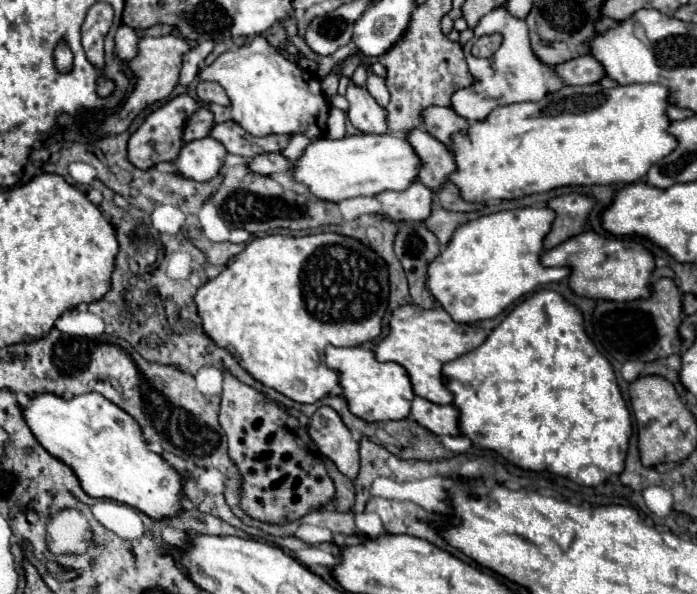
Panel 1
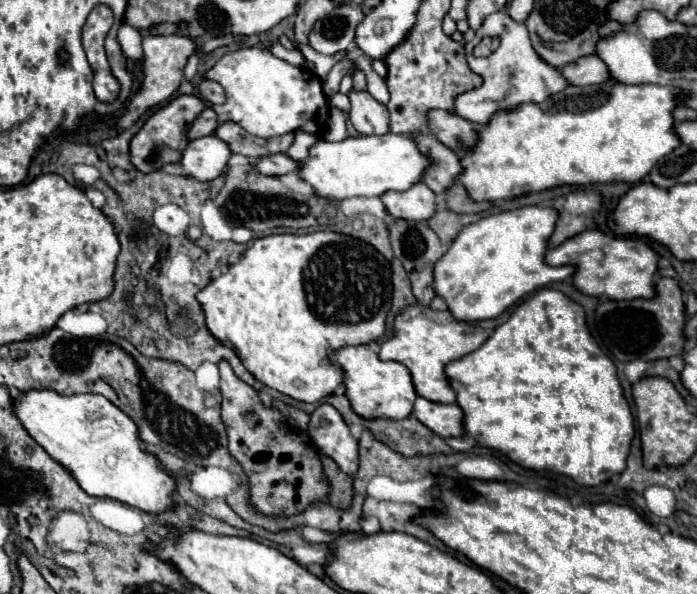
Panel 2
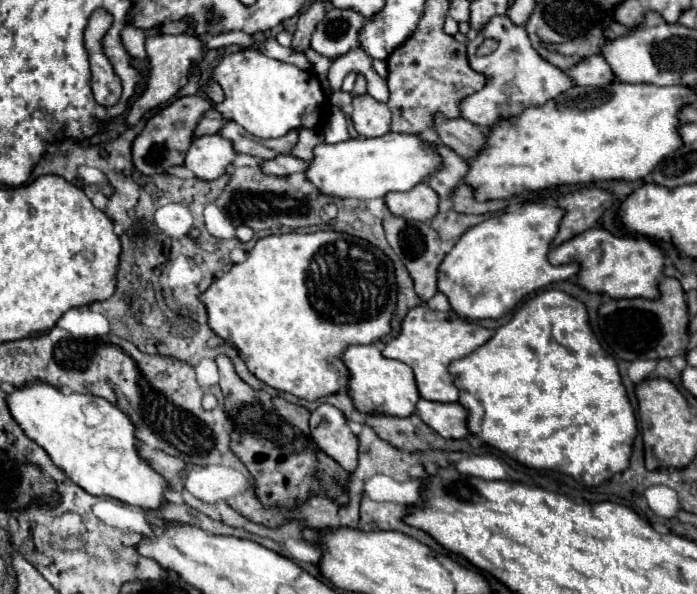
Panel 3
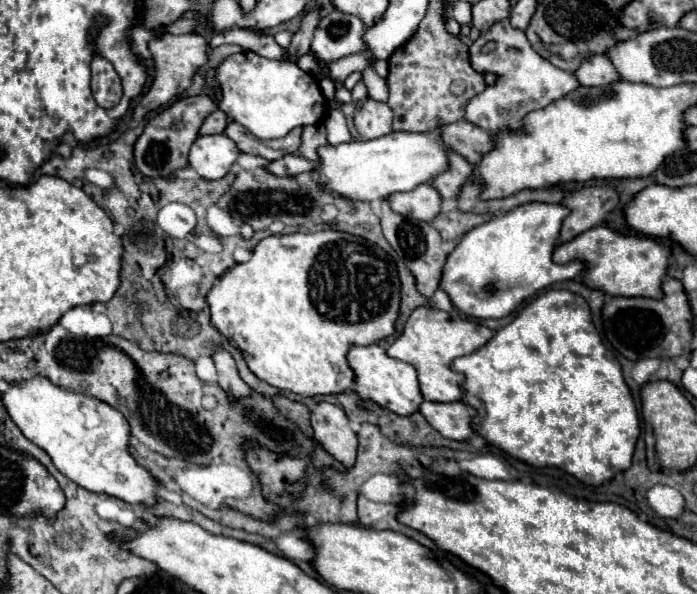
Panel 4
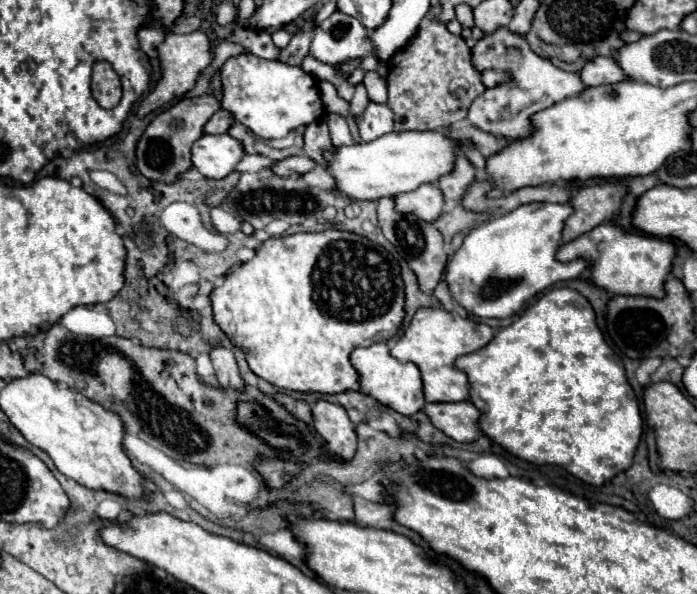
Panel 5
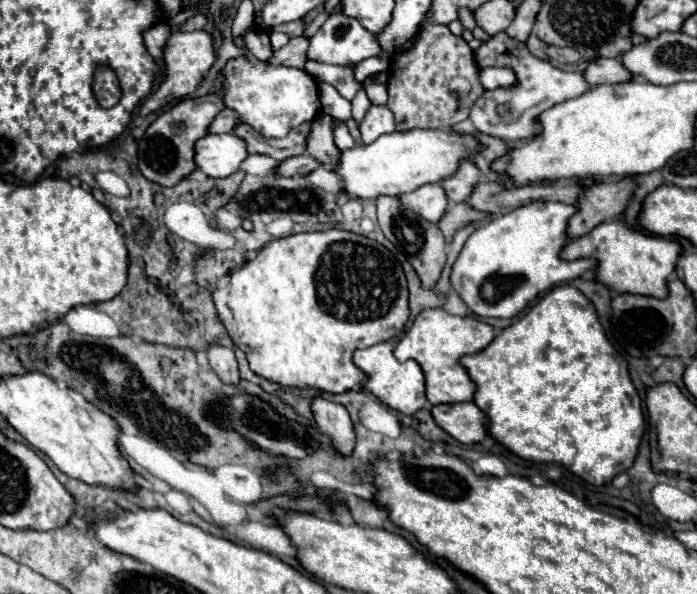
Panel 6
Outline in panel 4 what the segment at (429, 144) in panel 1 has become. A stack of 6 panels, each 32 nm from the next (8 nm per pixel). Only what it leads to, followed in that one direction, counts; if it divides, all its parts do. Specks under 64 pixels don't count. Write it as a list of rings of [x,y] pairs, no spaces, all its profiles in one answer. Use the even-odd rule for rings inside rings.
[[[452,152],[452,164],[448,168],[448,172],[436,176],[436,180],[432,182],[434,188],[442,194],[444,200],[456,200],[462,186],[472,178],[472,164],[468,164],[468,160],[464,156],[460,156],[458,152]]]

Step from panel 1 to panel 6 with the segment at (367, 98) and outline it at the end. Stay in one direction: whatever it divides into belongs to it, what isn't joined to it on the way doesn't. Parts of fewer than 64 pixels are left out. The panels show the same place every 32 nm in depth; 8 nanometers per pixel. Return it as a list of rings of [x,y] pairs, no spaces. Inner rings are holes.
[[[370,106],[366,118],[360,124],[364,144],[372,144],[378,136],[392,134],[394,130],[396,130],[394,116],[392,112],[388,112],[386,106]]]

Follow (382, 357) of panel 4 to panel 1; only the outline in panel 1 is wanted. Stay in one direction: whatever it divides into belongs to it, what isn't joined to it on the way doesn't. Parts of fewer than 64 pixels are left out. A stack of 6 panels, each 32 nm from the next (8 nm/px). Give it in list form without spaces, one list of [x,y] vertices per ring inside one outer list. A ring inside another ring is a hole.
[[[368,346],[354,348],[326,348],[326,364],[328,368],[340,374],[340,386],[344,388],[344,398],[348,402],[350,412],[356,412],[362,420],[404,420],[410,414],[410,406],[414,400],[414,390],[410,384],[410,376],[404,366],[396,362],[378,362],[374,350]]]

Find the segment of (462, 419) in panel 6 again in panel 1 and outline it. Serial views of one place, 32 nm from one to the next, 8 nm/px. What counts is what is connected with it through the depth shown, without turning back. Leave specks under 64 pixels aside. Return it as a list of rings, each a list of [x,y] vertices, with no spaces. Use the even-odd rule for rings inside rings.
[[[418,396],[414,398],[410,412],[410,418],[414,418],[418,424],[424,424],[424,428],[438,436],[458,436],[460,434],[458,416],[460,412],[454,404],[440,406]]]

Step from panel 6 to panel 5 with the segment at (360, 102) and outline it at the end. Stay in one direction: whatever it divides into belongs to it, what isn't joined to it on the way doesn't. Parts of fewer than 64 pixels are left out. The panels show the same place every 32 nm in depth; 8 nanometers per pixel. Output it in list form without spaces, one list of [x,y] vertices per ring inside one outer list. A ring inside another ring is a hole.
[[[358,84],[358,86],[356,86],[356,94],[354,94],[352,102],[350,102],[352,116],[354,116],[354,118],[360,118],[360,116],[362,116],[362,112],[366,110],[368,102],[370,102],[370,100],[368,100],[368,94],[366,94],[366,88],[364,88],[364,84]]]

